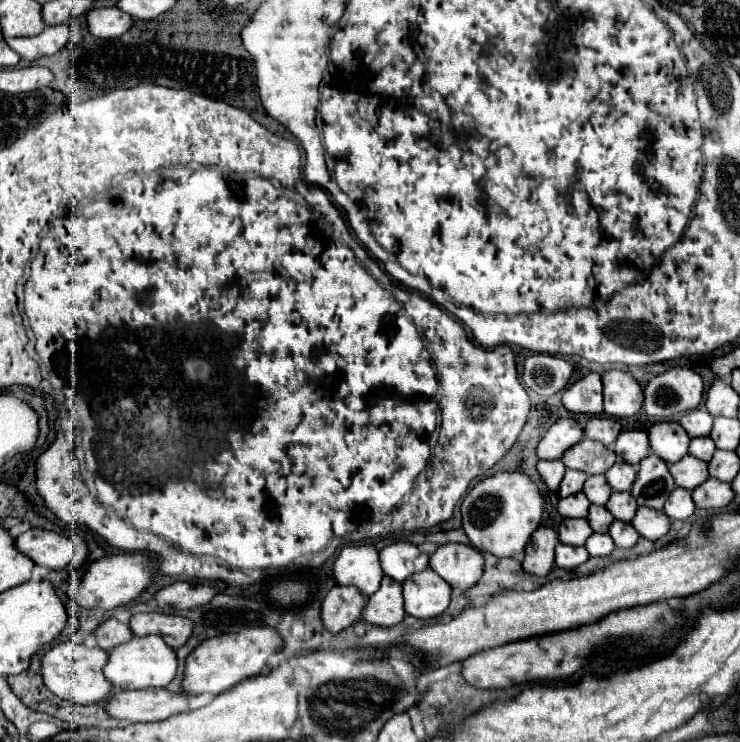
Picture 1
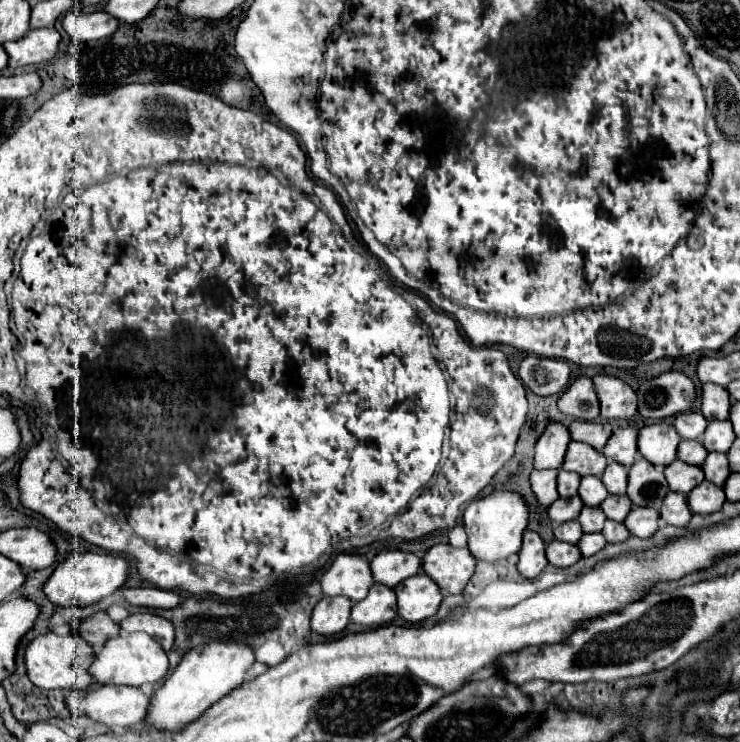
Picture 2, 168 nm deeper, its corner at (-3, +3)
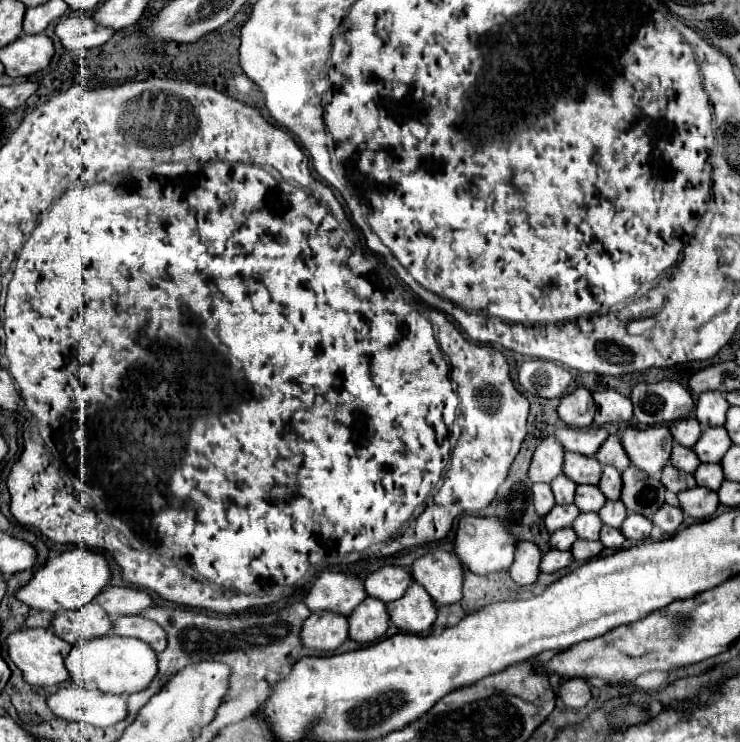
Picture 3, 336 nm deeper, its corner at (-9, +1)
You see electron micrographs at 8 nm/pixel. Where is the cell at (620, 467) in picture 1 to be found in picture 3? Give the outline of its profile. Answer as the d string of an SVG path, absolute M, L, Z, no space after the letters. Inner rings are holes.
M604 466L602 470L602 478L600 478L600 490L604 490L604 496L610 500L618 500L620 498L620 472L614 466Z

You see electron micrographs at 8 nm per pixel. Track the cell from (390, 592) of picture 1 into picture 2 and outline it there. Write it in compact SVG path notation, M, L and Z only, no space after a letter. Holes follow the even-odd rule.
M374 584L364 600L352 604L350 620L354 624L366 628L378 628L392 622L394 618L396 618L394 592L384 584Z

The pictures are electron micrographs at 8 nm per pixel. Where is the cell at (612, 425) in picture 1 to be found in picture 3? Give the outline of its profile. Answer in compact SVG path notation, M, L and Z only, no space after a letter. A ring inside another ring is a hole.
M564 426L554 432L556 440L564 446L564 450L594 456L596 450L606 442L608 430L600 426L590 426L590 428L570 428Z

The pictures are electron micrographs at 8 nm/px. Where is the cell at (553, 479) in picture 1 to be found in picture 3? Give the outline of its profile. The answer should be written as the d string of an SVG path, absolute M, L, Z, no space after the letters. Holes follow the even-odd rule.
M544 482L532 486L532 500L534 500L534 508L536 508L538 516L546 516L556 504L552 498L550 484L544 484Z

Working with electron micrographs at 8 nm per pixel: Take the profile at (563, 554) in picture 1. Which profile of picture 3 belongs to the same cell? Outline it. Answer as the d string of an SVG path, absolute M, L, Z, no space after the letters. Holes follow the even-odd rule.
M550 550L550 552L544 554L540 570L542 572L558 572L562 568L568 568L572 562L574 562L572 552L568 552L568 550L566 552L564 550Z

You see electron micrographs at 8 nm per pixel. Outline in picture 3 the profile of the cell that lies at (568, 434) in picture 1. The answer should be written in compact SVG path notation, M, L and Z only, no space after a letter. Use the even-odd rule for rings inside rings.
M556 436L544 438L532 458L528 476L532 482L552 482L564 466L564 448L556 442Z

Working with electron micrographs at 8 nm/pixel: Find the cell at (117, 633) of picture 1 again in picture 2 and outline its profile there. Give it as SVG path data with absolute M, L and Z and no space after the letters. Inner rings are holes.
M96 612L90 618L82 620L78 624L78 628L74 624L74 632L78 632L78 636L82 640L86 640L90 646L100 648L106 640L114 638L120 632L120 626L116 622L112 622L106 612Z

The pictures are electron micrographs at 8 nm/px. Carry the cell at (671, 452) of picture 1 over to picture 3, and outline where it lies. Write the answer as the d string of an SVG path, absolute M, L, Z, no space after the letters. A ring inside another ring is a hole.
M650 426L644 430L626 428L622 446L634 466L646 474L656 474L670 462L674 442L668 426Z

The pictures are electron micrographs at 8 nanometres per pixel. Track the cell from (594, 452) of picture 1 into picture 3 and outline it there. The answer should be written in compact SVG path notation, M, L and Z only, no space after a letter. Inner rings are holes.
M564 454L564 474L576 484L598 484L602 474L602 464L596 458L588 458L584 454Z

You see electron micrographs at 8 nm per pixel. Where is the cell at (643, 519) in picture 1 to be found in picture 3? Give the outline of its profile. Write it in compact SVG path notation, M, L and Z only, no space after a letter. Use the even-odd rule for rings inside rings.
M628 514L628 518L624 520L622 524L622 534L626 538L632 538L632 540L648 540L650 536L650 530L652 530L652 520L650 518L644 518L640 514Z

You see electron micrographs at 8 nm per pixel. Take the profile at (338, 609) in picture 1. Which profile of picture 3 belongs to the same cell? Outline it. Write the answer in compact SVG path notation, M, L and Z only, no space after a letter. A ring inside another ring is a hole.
M316 612L302 626L302 644L320 652L334 652L348 638L348 618L342 614Z

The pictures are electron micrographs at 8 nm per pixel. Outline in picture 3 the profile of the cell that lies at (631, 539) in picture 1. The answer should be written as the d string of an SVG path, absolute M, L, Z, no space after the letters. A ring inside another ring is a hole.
M602 526L602 532L600 532L600 542L604 544L604 548L610 548L610 550L618 550L622 548L624 544L624 534L620 534L618 528L612 528L612 526Z

